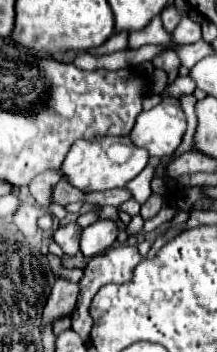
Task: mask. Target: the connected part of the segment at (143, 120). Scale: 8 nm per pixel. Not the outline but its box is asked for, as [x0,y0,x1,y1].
[130,98,186,158]

